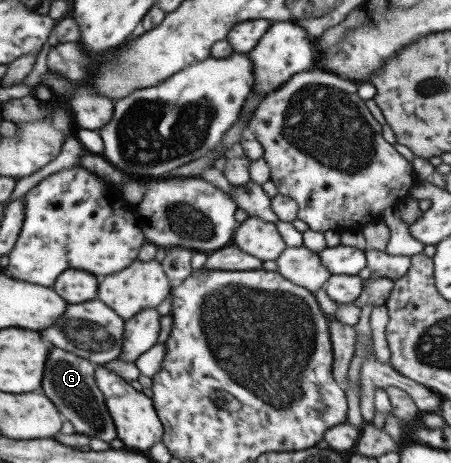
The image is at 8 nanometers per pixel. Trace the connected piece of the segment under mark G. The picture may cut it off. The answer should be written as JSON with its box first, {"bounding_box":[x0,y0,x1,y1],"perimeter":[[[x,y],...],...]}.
{"bounding_box":[41,349,117,443],"perimeter":[[[53,349],[49,355],[49,363],[45,367],[41,393],[45,393],[53,401],[57,411],[61,413],[66,422],[71,421],[73,429],[77,433],[83,433],[83,435],[109,443],[109,441],[117,439],[117,431],[115,431],[115,424],[105,405],[103,392],[97,385],[95,367],[96,365],[91,361],[83,359],[71,351]]]}

